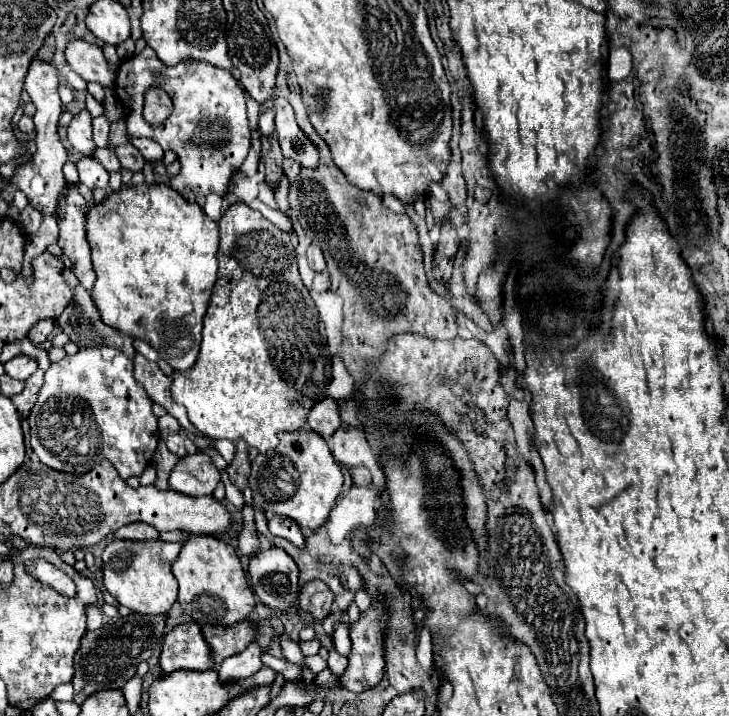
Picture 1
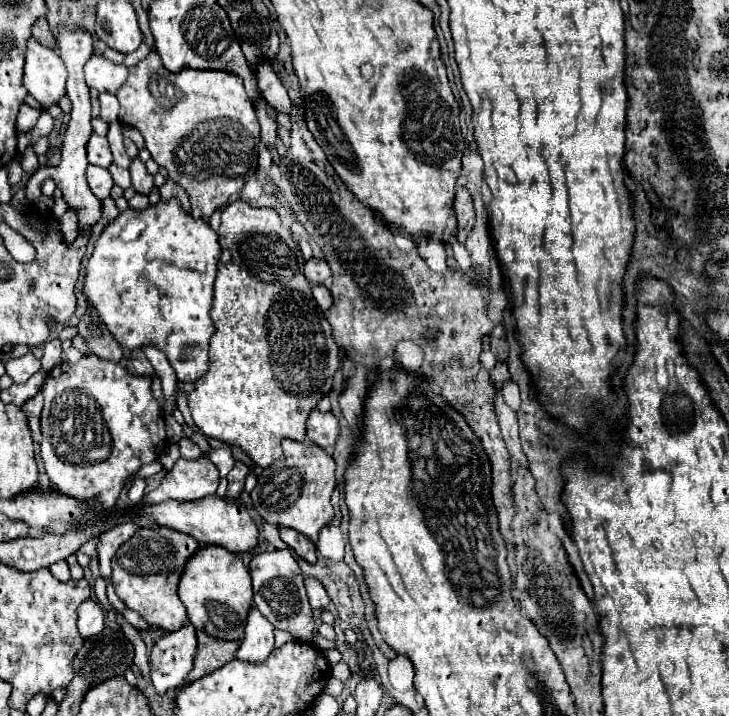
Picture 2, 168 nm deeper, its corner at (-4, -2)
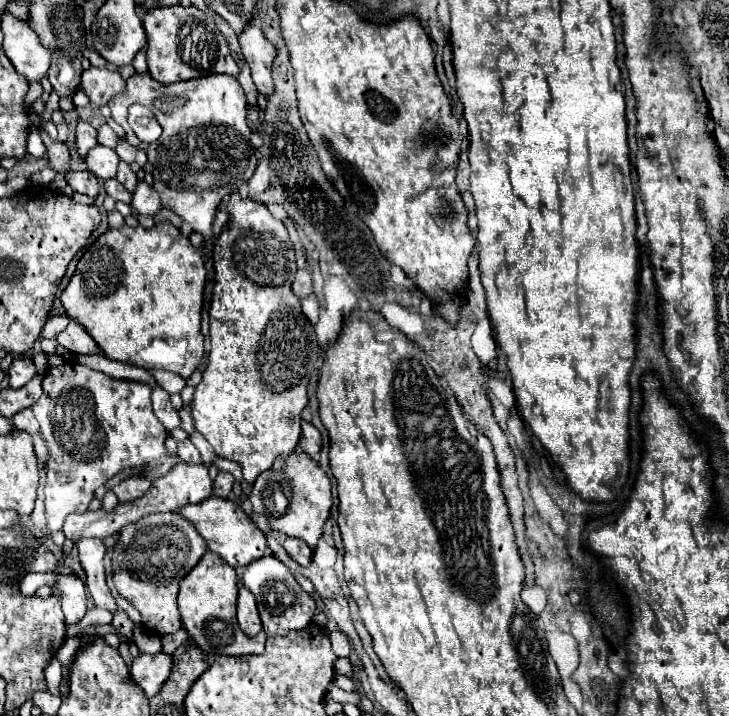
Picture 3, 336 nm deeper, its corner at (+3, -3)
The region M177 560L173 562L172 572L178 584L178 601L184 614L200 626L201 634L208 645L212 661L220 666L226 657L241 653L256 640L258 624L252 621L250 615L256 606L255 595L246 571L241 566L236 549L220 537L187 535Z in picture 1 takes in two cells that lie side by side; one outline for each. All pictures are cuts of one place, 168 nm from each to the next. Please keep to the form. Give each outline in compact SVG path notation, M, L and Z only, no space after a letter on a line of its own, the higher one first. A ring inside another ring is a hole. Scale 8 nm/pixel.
M190 534L184 541L172 565L178 584L178 601L184 614L199 626L228 627L248 620L256 600L236 549L220 537Z
M251 619L228 627L202 625L200 629L208 645L212 661L217 667L226 657L244 651L252 640L256 640L259 630L258 624Z

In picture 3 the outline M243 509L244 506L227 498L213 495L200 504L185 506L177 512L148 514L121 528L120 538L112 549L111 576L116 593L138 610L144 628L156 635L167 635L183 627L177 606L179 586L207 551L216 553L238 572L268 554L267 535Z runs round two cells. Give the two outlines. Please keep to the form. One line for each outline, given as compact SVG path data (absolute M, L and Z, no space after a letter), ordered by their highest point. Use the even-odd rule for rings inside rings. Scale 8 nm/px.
M216 495L204 499L200 504L185 506L179 510L189 523L193 523L200 536L203 536L208 551L216 553L225 564L241 572L246 565L268 554L267 535L252 521L248 510L227 498Z
M179 511L148 514L121 528L119 534L111 564L116 593L138 610L143 627L156 635L180 630L183 625L177 606L179 586L208 551L203 536Z

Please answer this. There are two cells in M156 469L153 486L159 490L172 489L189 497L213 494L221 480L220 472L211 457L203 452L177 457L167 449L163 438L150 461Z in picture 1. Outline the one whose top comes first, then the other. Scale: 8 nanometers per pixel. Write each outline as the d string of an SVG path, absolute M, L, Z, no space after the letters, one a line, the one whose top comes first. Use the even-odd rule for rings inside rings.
M160 438L157 450L155 450L154 456L150 461L152 467L155 467L156 469L156 478L153 483L154 487L159 490L168 489L169 473L171 473L175 464L179 462L179 458L180 457L173 455L173 453L167 449L165 440Z
M200 451L179 458L169 473L168 489L189 497L204 497L213 494L220 480L211 457Z

